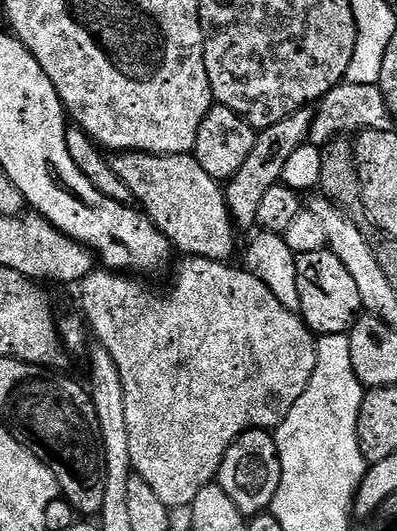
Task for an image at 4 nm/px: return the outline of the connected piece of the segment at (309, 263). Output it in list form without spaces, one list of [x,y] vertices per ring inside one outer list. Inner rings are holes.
[[[331,250],[303,253],[297,256],[297,272],[299,273],[299,301],[302,319],[314,336],[343,335],[353,328],[362,314],[359,289],[351,273],[347,273],[347,265],[335,257]]]

